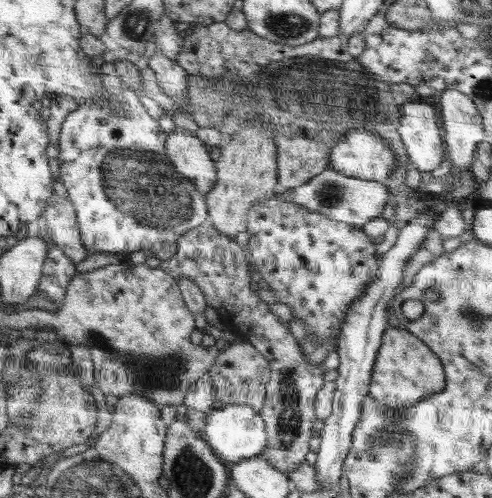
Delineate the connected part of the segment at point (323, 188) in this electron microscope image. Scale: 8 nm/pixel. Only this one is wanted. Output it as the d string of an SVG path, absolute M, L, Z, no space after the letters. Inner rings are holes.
M326 168L302 186L282 190L281 200L288 201L288 203L298 203L310 211L318 211L330 220L362 227L366 222L381 216L389 200L389 190L383 182L349 177L334 169Z

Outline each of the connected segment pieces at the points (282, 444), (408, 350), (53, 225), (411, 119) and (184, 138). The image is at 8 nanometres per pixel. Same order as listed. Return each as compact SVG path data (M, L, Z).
M204 223L198 227L186 231L177 240L176 254L166 261L162 261L160 269L172 275L174 279L188 276L205 297L208 306L218 311L221 321L227 328L241 338L241 342L249 342L262 356L268 361L271 373L270 380L267 382L266 398L263 407L259 410L265 422L266 447L262 451L267 461L282 474L288 475L294 468L298 468L302 462L306 461L306 454L310 450L310 439L312 438L314 421L314 401L322 385L324 385L324 372L326 368L321 364L310 364L300 350L298 341L290 332L289 324L280 320L270 308L270 304L263 302L259 296L250 289L251 265L250 256L246 249L236 242L235 237L220 233L214 229L212 224Z
M388 327L388 330L384 331L378 352L367 396L382 404L392 418L400 416L400 408L412 406L444 390L446 377L438 355L408 330Z
M55 195L54 204L44 206L44 212L39 218L42 217L46 218L50 242L62 247L75 264L84 262L88 258L88 251L82 243L82 235L78 229L76 209L68 198Z
M429 100L408 102L400 108L398 132L410 164L431 173L440 169L445 149L435 110Z
M176 127L174 131L167 135L165 150L168 159L172 162L175 169L180 172L180 174L183 174L200 194L206 195L214 188L217 170L215 168L215 162L213 162L209 156L210 148L194 133L192 134L188 130Z

